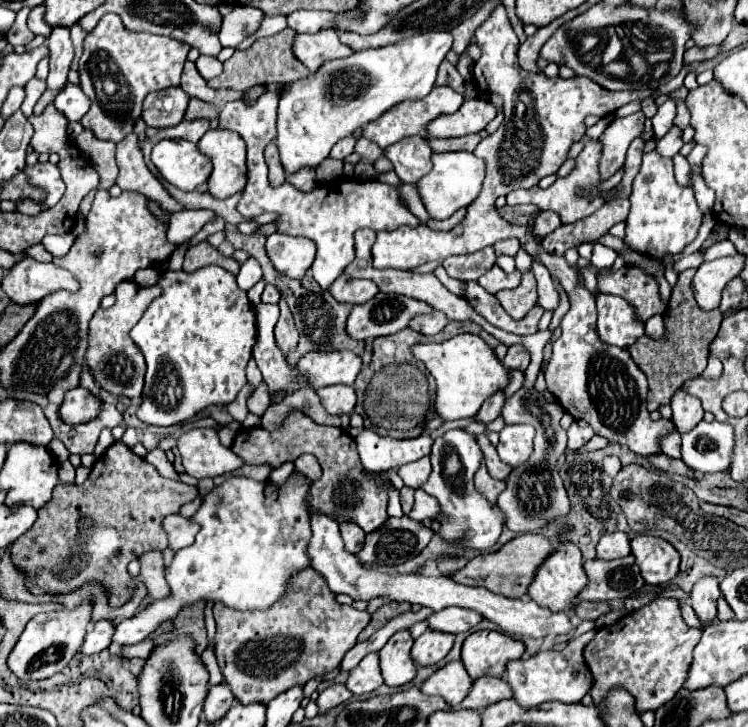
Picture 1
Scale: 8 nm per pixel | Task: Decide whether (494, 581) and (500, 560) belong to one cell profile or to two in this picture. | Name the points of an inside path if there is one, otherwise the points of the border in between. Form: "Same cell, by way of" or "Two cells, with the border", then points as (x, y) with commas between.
Same cell, by way of (495, 571)

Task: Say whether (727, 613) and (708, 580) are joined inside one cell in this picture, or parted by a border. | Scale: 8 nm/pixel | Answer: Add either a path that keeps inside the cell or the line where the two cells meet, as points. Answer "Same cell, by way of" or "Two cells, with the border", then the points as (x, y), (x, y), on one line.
Two cells, with the border (717, 621), (717, 601), (722, 595)

